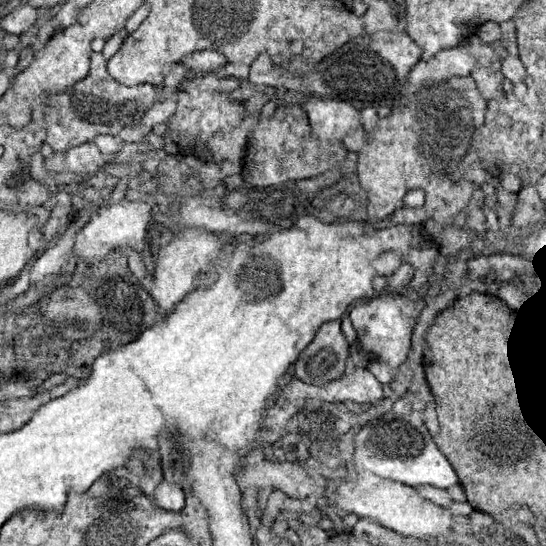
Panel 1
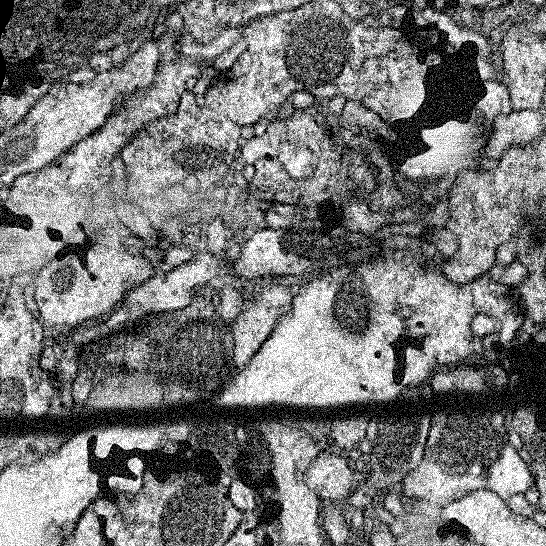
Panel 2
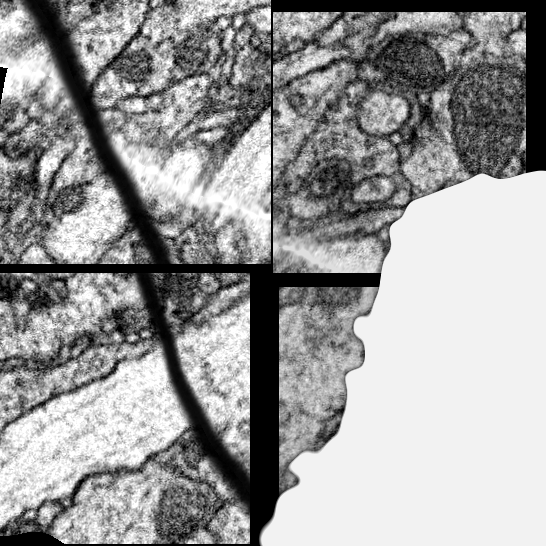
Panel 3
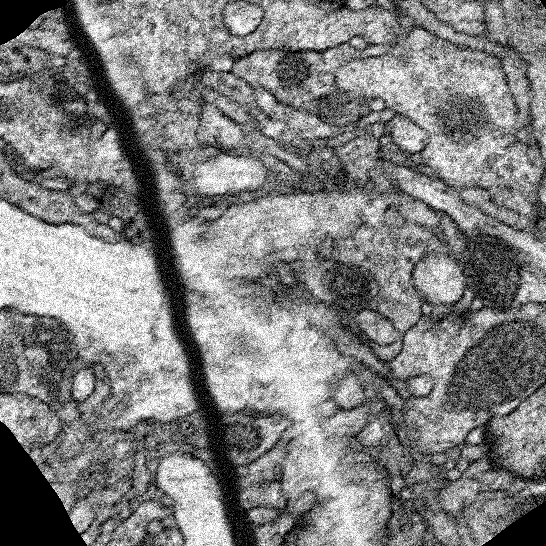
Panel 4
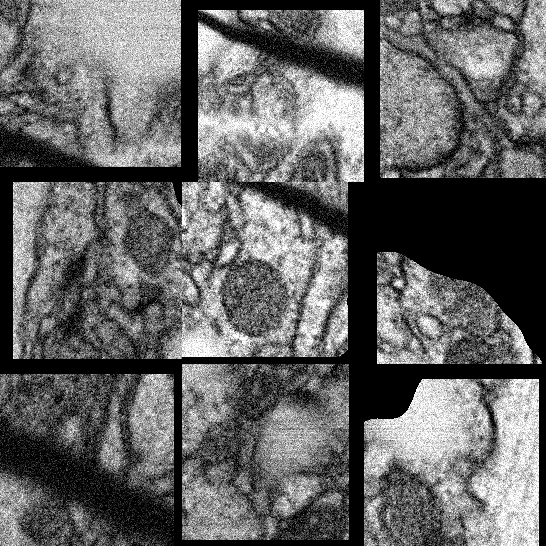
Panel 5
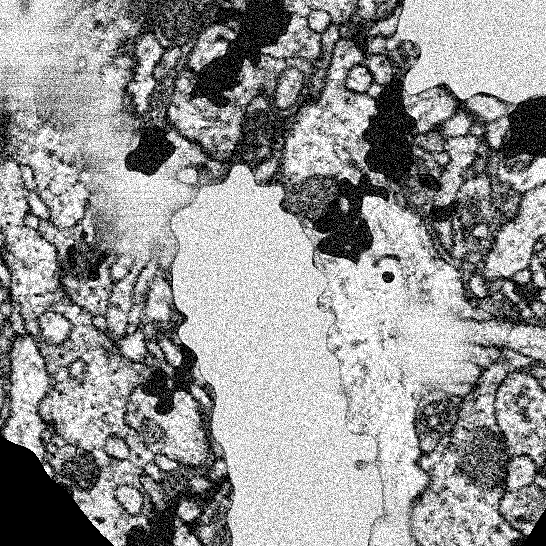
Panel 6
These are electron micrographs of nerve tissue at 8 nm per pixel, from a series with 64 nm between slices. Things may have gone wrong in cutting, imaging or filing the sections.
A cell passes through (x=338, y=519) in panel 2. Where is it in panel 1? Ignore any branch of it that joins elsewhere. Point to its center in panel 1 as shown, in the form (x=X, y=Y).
(x=266, y=541)

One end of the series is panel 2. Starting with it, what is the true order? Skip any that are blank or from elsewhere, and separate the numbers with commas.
2, 5, 1, 6, 4, 3

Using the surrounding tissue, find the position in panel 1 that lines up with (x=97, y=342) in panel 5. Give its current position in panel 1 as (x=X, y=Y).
(x=9, y=345)

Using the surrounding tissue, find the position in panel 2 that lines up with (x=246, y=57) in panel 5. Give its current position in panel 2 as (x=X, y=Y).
(x=329, y=469)

